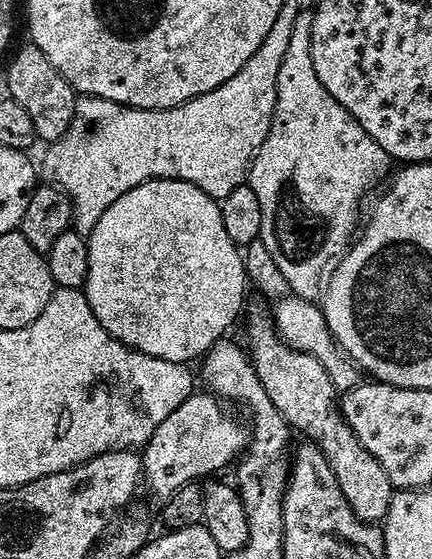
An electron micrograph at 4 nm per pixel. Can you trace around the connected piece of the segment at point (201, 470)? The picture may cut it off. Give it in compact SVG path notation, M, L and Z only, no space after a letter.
M194 391L167 415L167 419L163 419L163 423L159 423L159 427L155 427L140 458L144 484L149 484L150 491L158 493L158 498L164 499L179 491L179 487L220 474L217 473L220 469L229 464L230 468L244 453L246 422L229 413L228 408L230 406L222 398L208 391Z

